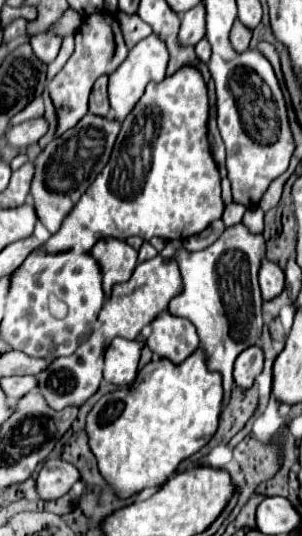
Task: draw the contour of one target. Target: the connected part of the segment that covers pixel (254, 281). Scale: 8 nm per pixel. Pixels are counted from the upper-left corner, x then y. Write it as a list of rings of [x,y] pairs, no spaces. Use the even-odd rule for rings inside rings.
[[[242,223],[228,227],[220,239],[204,251],[180,251],[176,261],[182,271],[182,293],[170,301],[168,311],[186,317],[194,323],[200,335],[200,345],[208,355],[208,367],[222,373],[224,403],[232,389],[234,359],[262,335],[262,299],[258,287],[258,269],[266,255],[262,233],[250,233]]]

